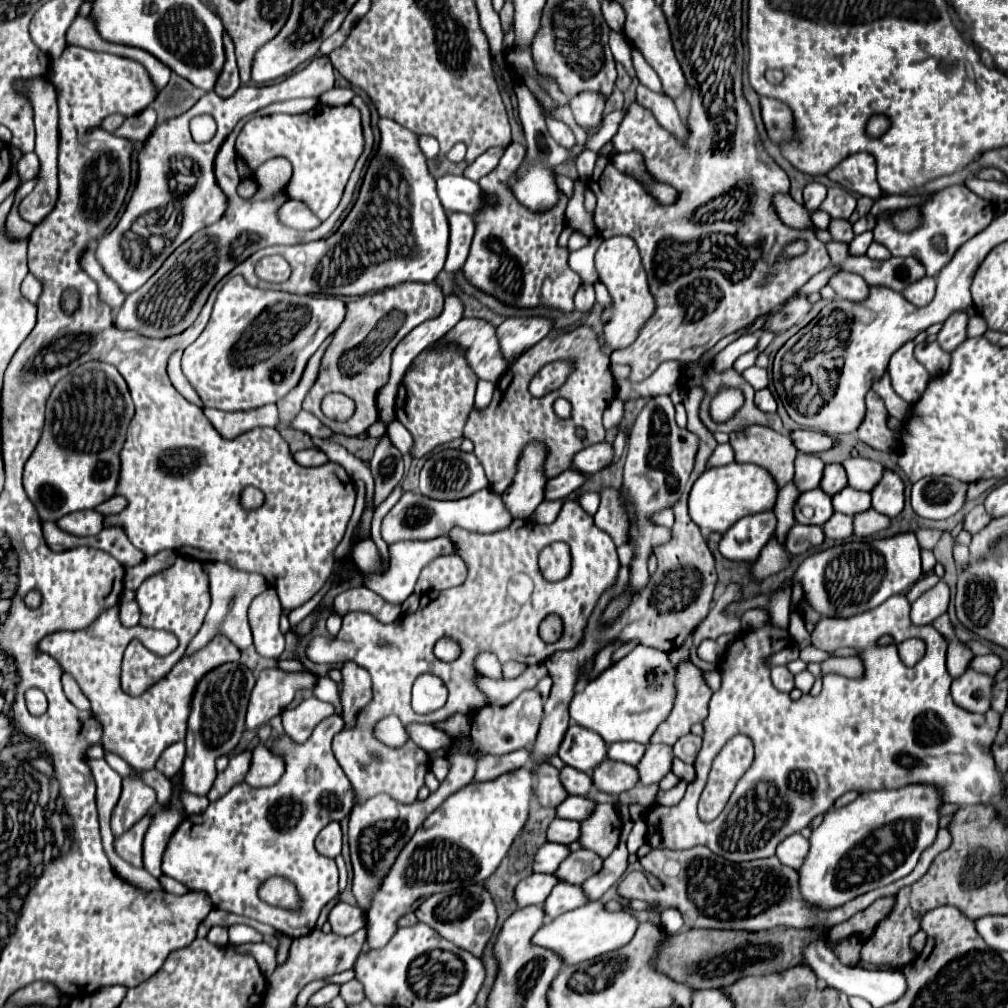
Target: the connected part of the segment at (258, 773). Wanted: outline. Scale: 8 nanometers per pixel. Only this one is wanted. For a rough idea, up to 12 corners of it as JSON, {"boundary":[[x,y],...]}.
{"boundary":[[269,725],[259,729],[245,783],[251,787],[275,785],[283,771],[283,757],[265,741]]}

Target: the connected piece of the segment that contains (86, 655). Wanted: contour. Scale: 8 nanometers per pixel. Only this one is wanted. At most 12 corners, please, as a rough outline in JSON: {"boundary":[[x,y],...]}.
{"boundary":[[119,605],[39,647],[75,677],[101,747],[153,769],[185,739],[197,681],[241,651],[217,635],[141,697],[121,689],[141,633]]}

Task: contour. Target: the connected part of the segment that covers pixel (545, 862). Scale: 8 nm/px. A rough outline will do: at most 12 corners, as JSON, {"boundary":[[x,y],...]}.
{"boundary":[[545,843],[535,855],[535,873],[555,873],[571,853],[561,843]]}

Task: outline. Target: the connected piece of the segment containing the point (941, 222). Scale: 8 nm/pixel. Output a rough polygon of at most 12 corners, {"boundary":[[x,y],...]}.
{"boundary":[[963,185],[928,200],[917,231],[878,218],[874,240],[935,277],[983,231],[993,203]]}

